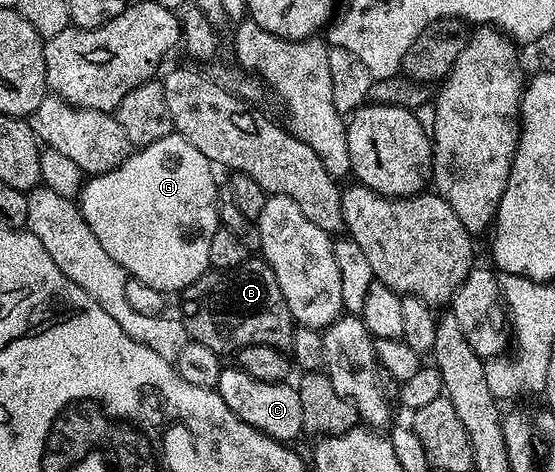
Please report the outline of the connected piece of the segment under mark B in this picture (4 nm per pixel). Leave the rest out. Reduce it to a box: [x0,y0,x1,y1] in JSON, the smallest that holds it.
[180,259,296,351]

